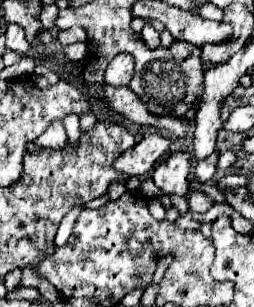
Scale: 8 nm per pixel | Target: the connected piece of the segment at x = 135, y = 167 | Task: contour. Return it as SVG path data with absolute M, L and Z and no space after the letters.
M146 132L142 142L134 144L132 150L120 154L112 166L128 176L146 176L152 166L170 150L170 144L172 142L158 132Z

